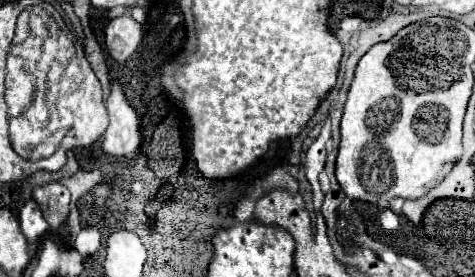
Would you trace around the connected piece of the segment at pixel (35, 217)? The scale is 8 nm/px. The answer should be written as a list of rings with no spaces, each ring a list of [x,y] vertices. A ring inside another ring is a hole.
[[[27,201],[21,207],[21,211],[19,211],[19,225],[21,225],[21,231],[23,231],[23,235],[27,237],[29,243],[37,241],[49,229],[49,225],[47,225],[47,221],[45,221],[45,217],[39,211],[35,201]]]

